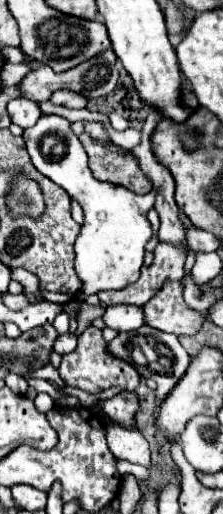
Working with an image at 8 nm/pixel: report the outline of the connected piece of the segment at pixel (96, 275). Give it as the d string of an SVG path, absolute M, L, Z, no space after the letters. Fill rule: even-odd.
M40 116L40 120L24 132L24 140L34 168L62 186L84 210L86 222L76 240L74 258L74 270L82 280L82 294L90 296L102 290L122 290L136 282L146 252L144 246L152 236L146 214L154 206L156 192L140 196L126 188L96 180L88 168L84 146L72 132L70 122L64 118Z

